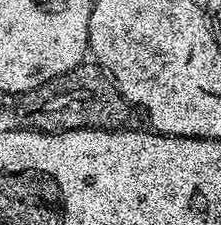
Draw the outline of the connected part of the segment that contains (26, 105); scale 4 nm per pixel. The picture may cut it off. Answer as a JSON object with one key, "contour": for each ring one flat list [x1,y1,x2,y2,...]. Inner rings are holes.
{"contour":[[81,64,70,72,19,95,19,125,30,130,57,134,59,130,115,130,123,127,130,113,128,101,99,65]]}

